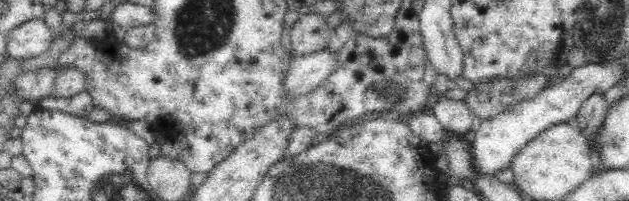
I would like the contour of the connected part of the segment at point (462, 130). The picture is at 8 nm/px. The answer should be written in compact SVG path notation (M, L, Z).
M441 97L431 112L441 126L453 136L468 136L476 127L473 113L469 113L469 107L463 103L463 100Z

